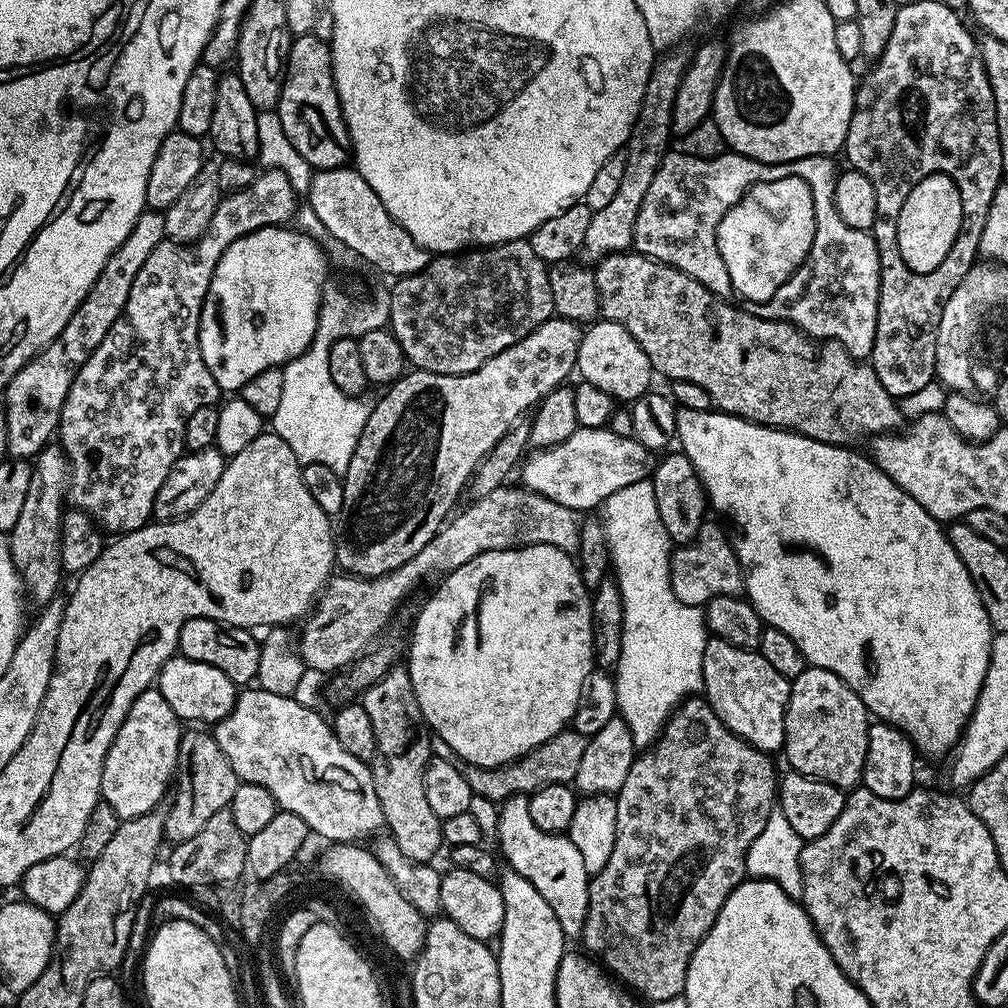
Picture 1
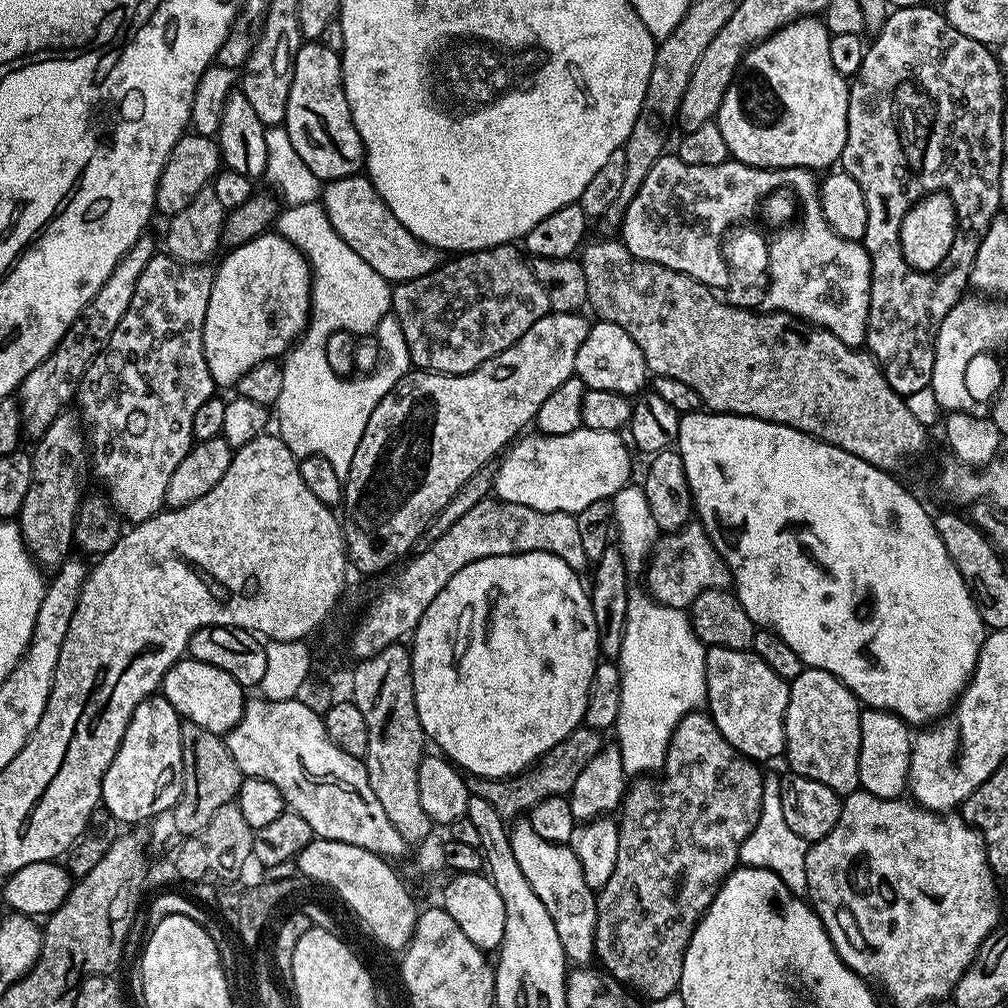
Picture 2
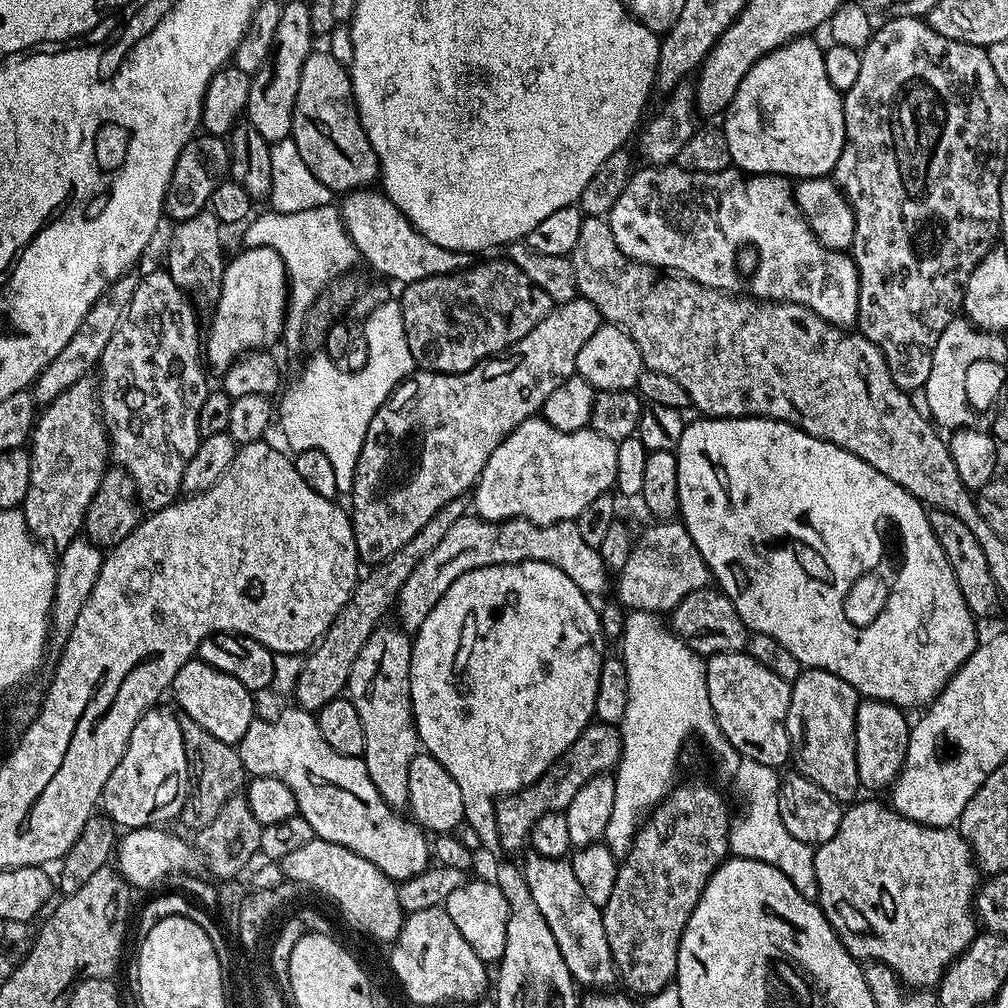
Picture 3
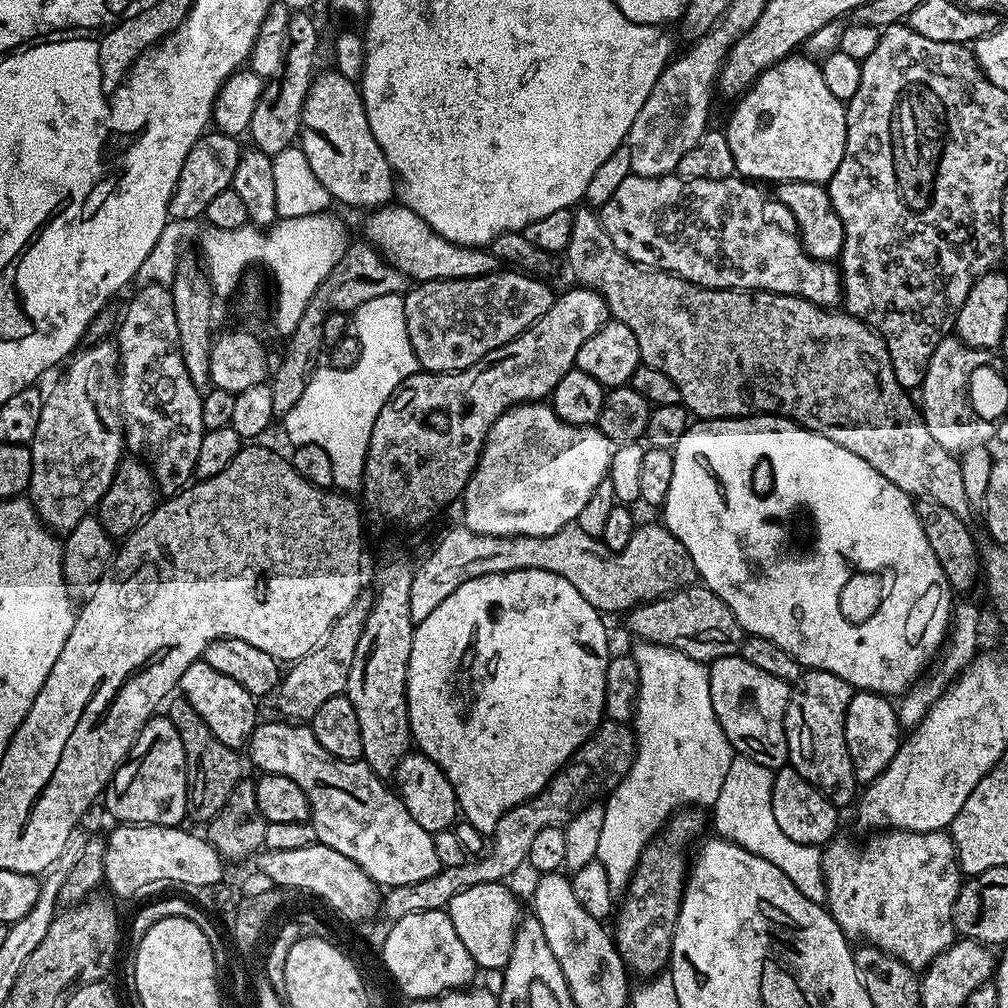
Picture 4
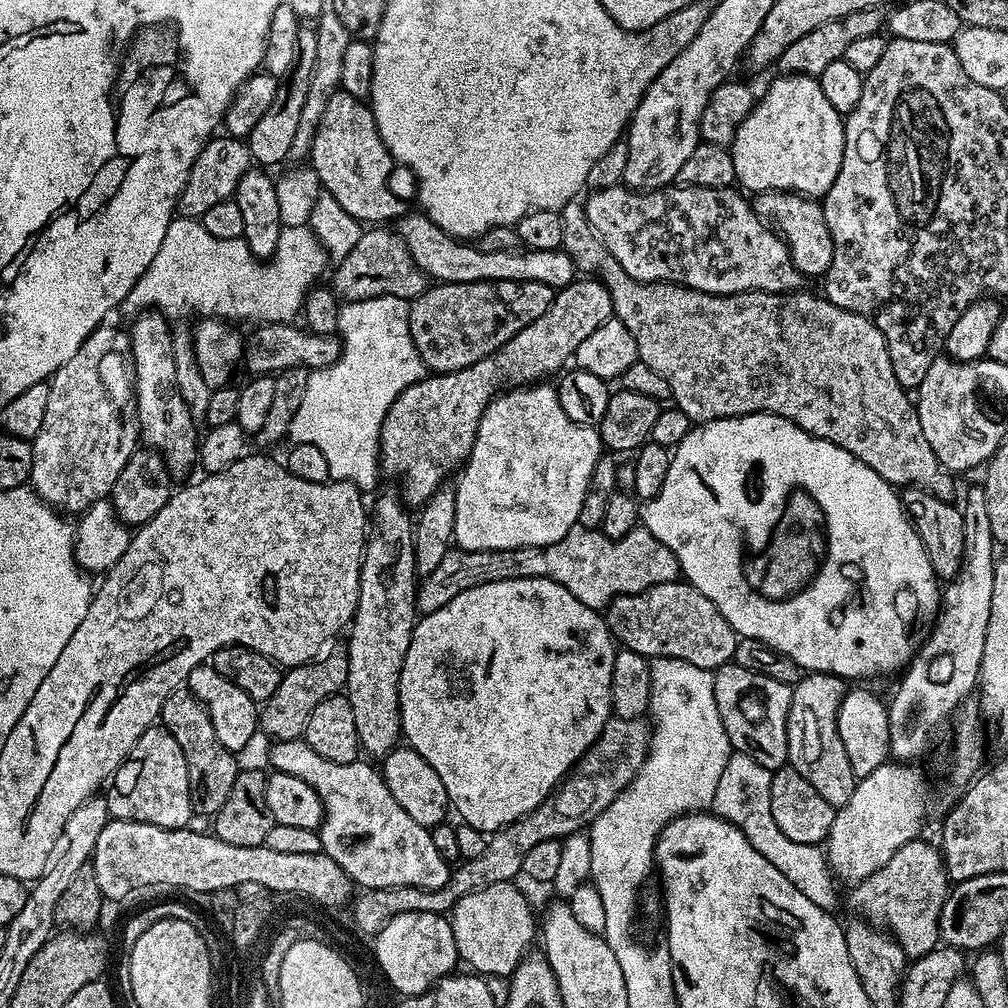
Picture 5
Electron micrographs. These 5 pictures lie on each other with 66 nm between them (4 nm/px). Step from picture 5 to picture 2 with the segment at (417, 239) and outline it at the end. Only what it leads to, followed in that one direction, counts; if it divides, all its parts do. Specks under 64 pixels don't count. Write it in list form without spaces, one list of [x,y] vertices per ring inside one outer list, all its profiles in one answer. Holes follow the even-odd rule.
[[[367,175],[327,181],[322,188],[322,203],[334,230],[342,234],[346,246],[350,246],[362,262],[370,262],[370,266],[374,266],[374,270],[378,270],[378,274],[389,282],[422,278],[422,274],[430,274],[430,270],[442,263],[441,253],[437,249],[416,240],[414,234],[410,234],[410,230],[394,218],[390,206],[382,202]]]

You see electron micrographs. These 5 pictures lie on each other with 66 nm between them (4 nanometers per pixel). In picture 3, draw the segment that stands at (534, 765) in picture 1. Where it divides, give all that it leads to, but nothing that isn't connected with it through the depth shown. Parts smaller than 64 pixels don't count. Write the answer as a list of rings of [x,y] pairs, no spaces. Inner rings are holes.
[[[599,722],[588,724],[586,730],[582,730],[582,734],[578,734],[575,742],[554,763],[548,765],[546,774],[542,774],[530,786],[526,786],[522,790],[518,790],[514,794],[510,794],[496,801],[497,826],[501,840],[501,849],[504,852],[516,852],[520,847],[525,847],[528,844],[528,835],[534,826],[534,822],[538,822],[538,818],[542,818],[542,814],[563,812],[565,808],[570,806],[570,802],[574,799],[574,794],[577,794],[578,790],[586,786],[592,778],[596,775],[611,773],[620,761],[621,754],[622,738],[620,737],[620,730],[617,725],[601,724]]]

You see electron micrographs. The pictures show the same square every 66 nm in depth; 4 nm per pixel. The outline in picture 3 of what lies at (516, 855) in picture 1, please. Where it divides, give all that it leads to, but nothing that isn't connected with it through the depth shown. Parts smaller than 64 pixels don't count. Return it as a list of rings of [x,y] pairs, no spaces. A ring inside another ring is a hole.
[[[529,855],[529,860],[522,864],[522,871],[526,883],[528,883],[530,894],[533,895],[534,903],[542,912],[546,925],[554,934],[554,940],[561,950],[562,959],[569,967],[569,974],[572,975],[577,985],[585,984],[588,990],[604,990],[617,983],[616,964],[610,954],[610,944],[606,942],[606,930],[602,926],[601,905],[590,902],[582,890],[582,882],[574,878],[574,870],[567,859],[555,860],[545,856]]]

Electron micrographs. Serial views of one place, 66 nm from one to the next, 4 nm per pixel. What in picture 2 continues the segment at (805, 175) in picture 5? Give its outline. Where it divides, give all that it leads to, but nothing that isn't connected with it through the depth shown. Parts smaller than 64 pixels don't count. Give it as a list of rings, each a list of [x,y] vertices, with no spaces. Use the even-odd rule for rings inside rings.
[[[801,16],[799,20],[790,22],[784,28],[779,28],[772,36],[767,36],[760,44],[753,44],[749,48],[740,68],[732,79],[732,85],[726,90],[726,98],[722,98],[722,106],[716,115],[718,130],[722,130],[722,138],[726,138],[729,157],[743,164],[755,164],[757,166],[816,166],[812,164],[833,163],[834,158],[839,157],[840,149],[846,146],[848,137],[848,89],[849,81],[845,76],[838,74],[838,70],[832,68],[830,62],[830,42],[832,36],[828,35],[828,27],[823,19],[816,16]]]

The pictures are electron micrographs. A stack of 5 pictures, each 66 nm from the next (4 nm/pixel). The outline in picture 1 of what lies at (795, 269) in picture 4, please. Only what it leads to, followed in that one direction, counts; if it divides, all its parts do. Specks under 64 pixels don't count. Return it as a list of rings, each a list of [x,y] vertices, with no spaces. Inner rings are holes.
[[[679,150],[669,151],[638,210],[632,239],[635,251],[690,274],[716,295],[729,295],[732,283],[726,274],[726,262],[716,249],[718,222],[724,209],[738,203],[753,184],[774,182],[780,175],[781,165],[751,160],[735,150],[725,150],[718,158],[694,158]],[[811,156],[797,159],[786,166],[789,176],[802,178],[812,186],[814,194],[814,242],[810,254],[795,274],[788,279],[781,288],[761,304],[748,304],[746,311],[767,320],[784,320],[792,324],[799,332],[804,332],[817,342],[835,342],[857,360],[867,361],[872,354],[874,334],[878,326],[878,290],[880,289],[880,262],[879,250],[871,231],[854,230],[842,222],[842,214],[838,214],[838,206],[834,202],[834,190],[838,168],[832,165],[833,161],[826,156]]]

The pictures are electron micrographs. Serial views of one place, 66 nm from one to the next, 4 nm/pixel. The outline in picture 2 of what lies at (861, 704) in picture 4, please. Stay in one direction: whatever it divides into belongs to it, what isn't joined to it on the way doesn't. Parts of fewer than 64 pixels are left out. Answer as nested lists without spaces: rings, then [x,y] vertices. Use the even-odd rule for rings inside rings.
[[[870,707],[861,711],[858,778],[863,791],[887,800],[898,800],[905,795],[914,739],[913,733],[908,732],[911,732],[909,724],[893,712]]]

